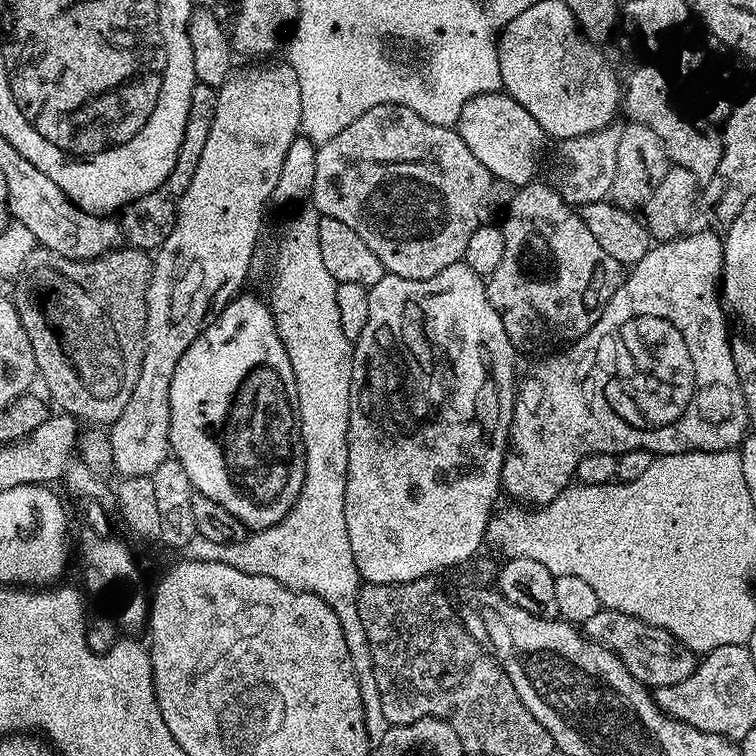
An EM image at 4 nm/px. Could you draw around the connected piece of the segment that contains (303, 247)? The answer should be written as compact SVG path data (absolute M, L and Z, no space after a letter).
M305 206L305 208L285 226L284 233L280 236L280 245L276 248L276 269L272 272L272 300L270 299L272 314L276 318L276 329L282 338L282 342L286 346L286 350L290 354L290 366L294 366L294 378L296 379L296 410L300 413L300 433L302 434L302 442L304 443L304 481L302 482L302 490L298 494L294 506L286 514L286 518L282 518L282 522L278 522L269 528L253 531L247 538L234 540L230 544L214 542L214 538L206 538L205 536L197 534L194 538L190 538L190 542L186 542L186 546L182 550L182 556L185 560L197 560L198 562L222 562L226 566L234 566L234 570L242 570L242 574L258 574L262 578L274 578L274 582L278 582L282 586L292 589L293 592L308 592L312 596L322 598L322 602L329 604L334 610L334 614L338 614L338 622L342 626L342 634L346 638L346 650L350 650L350 662L354 666L355 677L358 678L358 690L362 694L362 706L364 707L366 730L368 731L369 737L378 738L382 734L386 734L386 730L390 725L385 712L382 710L382 694L378 694L378 678L374 675L374 658L370 654L370 638L366 638L366 629L362 626L362 617L358 615L358 594L362 587L362 581L358 574L358 570L354 566L354 554L350 550L350 534L346 534L348 415L350 414L350 382L352 381L352 350L354 344L353 341L346 338L346 334L342 334L342 322L338 318L336 279L332 277L330 270L326 270L325 264L322 263L322 250L318 243L320 217L320 213L317 212L315 208Z

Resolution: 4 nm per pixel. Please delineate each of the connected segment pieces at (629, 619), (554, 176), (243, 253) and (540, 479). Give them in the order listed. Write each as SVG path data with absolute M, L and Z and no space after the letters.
M604 608L594 614L590 622L582 625L582 631L589 640L603 648L609 648L624 663L626 670L630 670L630 674L638 678L638 682L648 685L652 690L674 686L674 682L690 678L698 663L697 653L691 652L684 644L677 644L666 630L642 622L630 614L615 612L613 608Z
M609 126L582 134L578 138L566 138L555 146L556 153L552 156L552 169L546 176L547 183L565 200L569 206L579 206L598 202L611 193L614 186L614 174L618 170L618 142L620 128Z
M264 62L261 68L240 68L237 67L233 71L232 75L228 77L228 81L221 86L217 91L218 106L214 110L214 122L210 126L210 138L206 139L206 150L202 152L202 158L198 161L197 172L194 174L193 181L187 186L185 193L182 194L178 200L178 215L176 217L176 225L170 233L170 236L166 238L165 242L158 251L155 253L152 261L152 277L150 278L150 286L148 287L148 297L146 298L146 306L148 307L148 313L146 314L146 330L144 331L144 357L142 358L142 370L138 374L138 382L134 382L134 394L130 394L130 402L126 402L126 410L119 418L111 421L110 424L110 435L112 438L112 445L114 446L114 469L121 477L126 476L151 476L154 469L158 467L163 460L169 459L170 456L170 380L174 378L174 370L178 366L178 362L182 359L182 354L186 354L186 350L190 350L190 342L194 342L194 338L198 338L198 334L202 334L202 330L206 330L206 326L210 322L214 322L214 318L218 318L218 314L222 314L222 310L228 303L241 291L240 288L244 284L244 279L248 276L248 271L252 268L252 255L256 252L256 239L260 236L260 227L264 224L264 203L269 203L272 200L274 194L274 186L278 186L278 174L282 171L282 162L286 159L286 152L290 150L290 144L294 142L294 138L301 131L300 119L302 118L302 90L298 86L298 74L294 74L292 65L287 62L281 62L281 64L268 64L272 62Z
M693 231L691 234L680 236L677 240L665 240L649 248L648 253L637 264L631 265L618 290L614 290L614 298L606 302L602 318L598 318L598 322L590 326L588 333L569 343L563 350L553 351L556 352L553 356L546 357L541 364L536 364L529 370L528 377L520 384L520 393L515 393L514 396L514 407L510 413L512 440L510 436L510 447L507 449L500 475L503 491L509 492L516 499L513 501L523 502L528 506L548 504L561 490L573 483L578 462L582 462L586 454L610 454L618 457L630 450L646 450L656 456L669 456L683 452L727 452L740 448L745 437L749 435L750 425L738 374L734 370L728 322L724 318L726 308L722 303L720 289L724 271L724 242L715 231L707 231Z

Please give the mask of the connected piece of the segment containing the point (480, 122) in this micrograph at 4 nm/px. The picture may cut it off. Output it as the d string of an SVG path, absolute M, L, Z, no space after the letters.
M503 91L475 96L466 106L462 106L458 121L458 131L462 142L470 146L474 158L486 166L493 177L502 182L510 182L515 189L523 188L537 179L536 167L544 152L546 137L542 126L530 118L530 114L514 98Z

